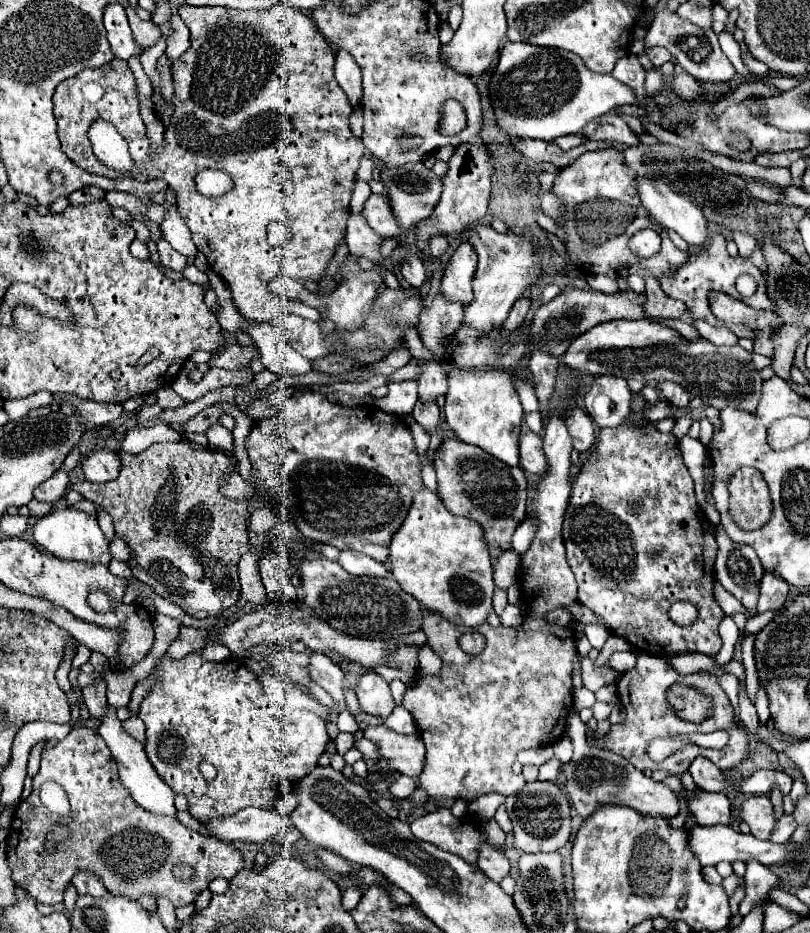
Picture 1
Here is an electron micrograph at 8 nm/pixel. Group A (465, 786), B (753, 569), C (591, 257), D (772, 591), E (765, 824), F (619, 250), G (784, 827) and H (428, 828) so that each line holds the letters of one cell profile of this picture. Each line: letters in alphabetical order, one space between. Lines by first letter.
A
B
C F
D
E
G
H

